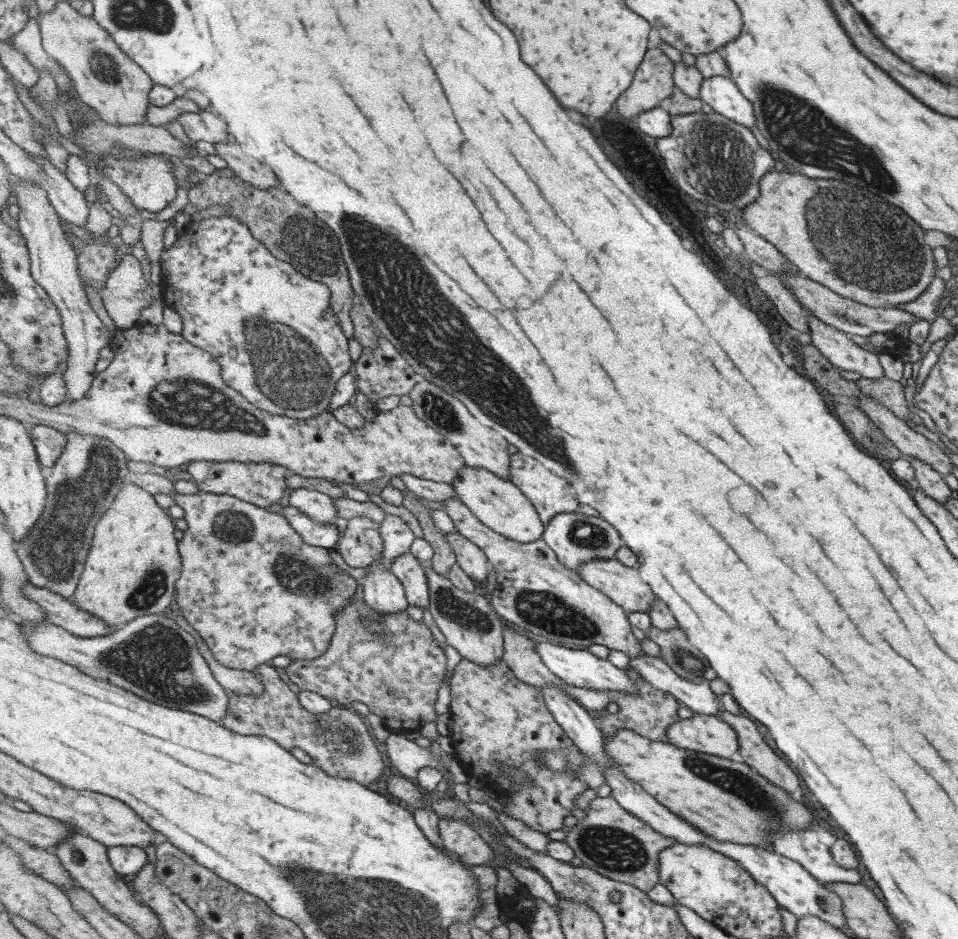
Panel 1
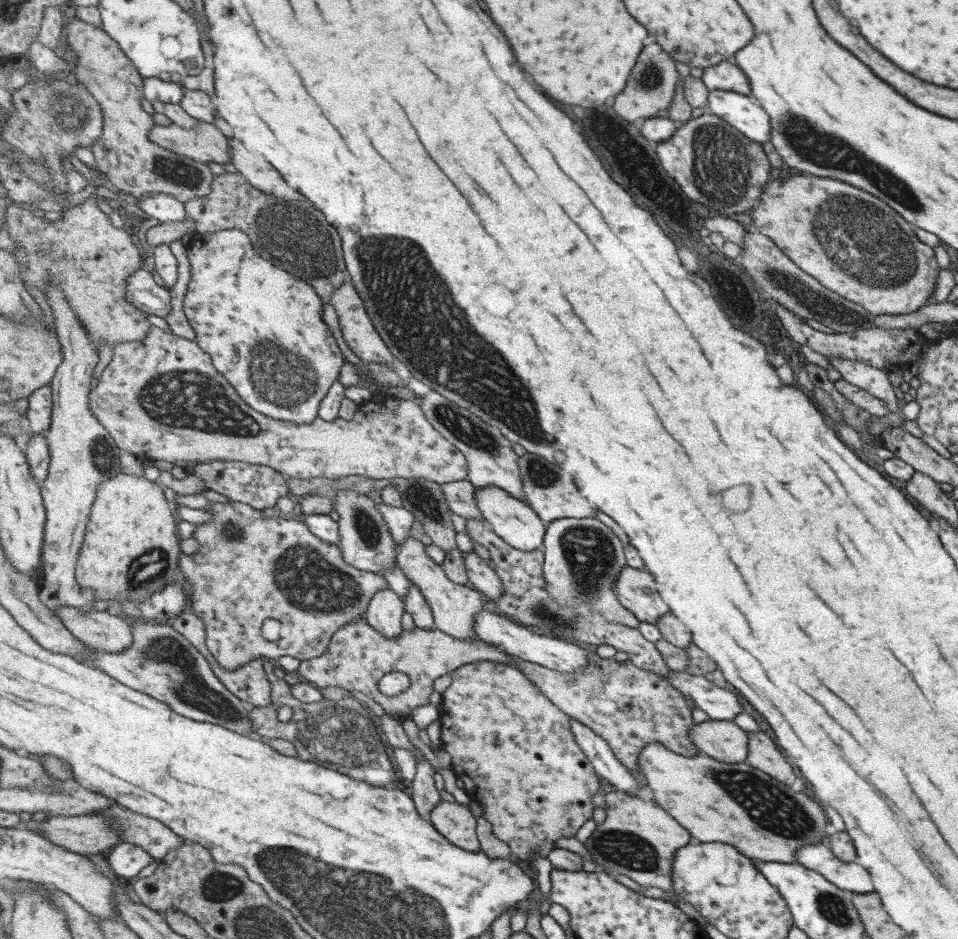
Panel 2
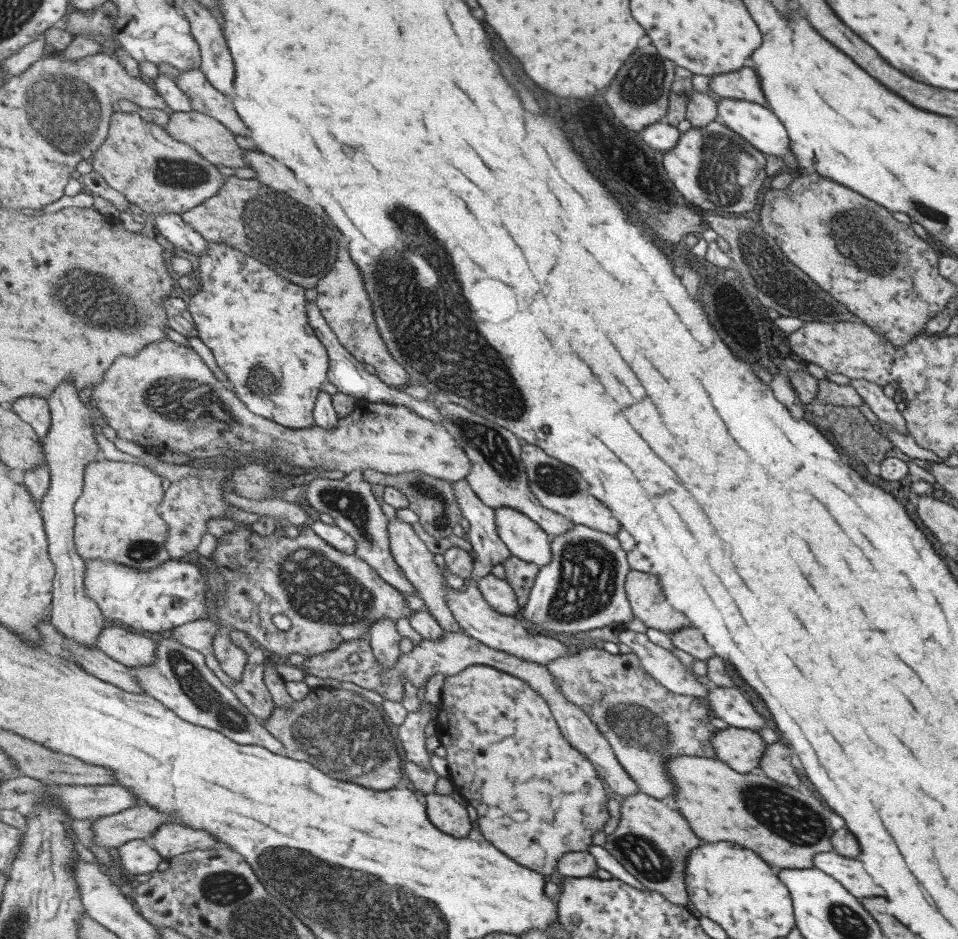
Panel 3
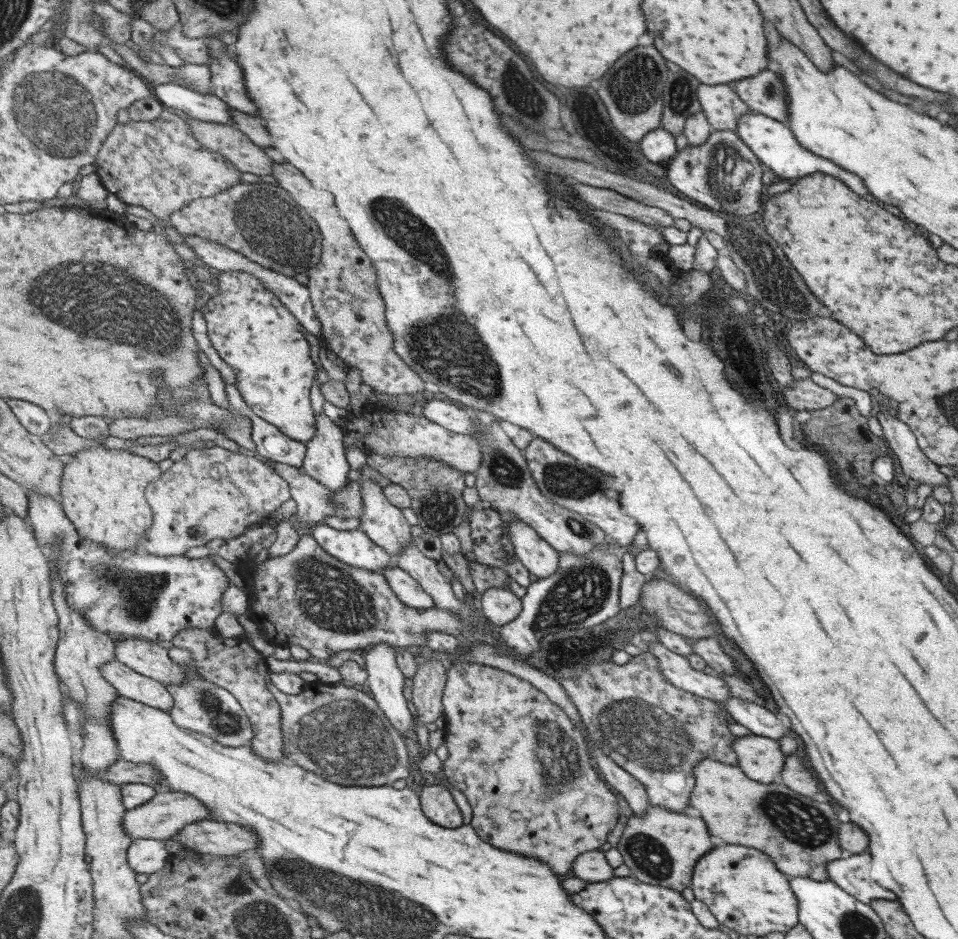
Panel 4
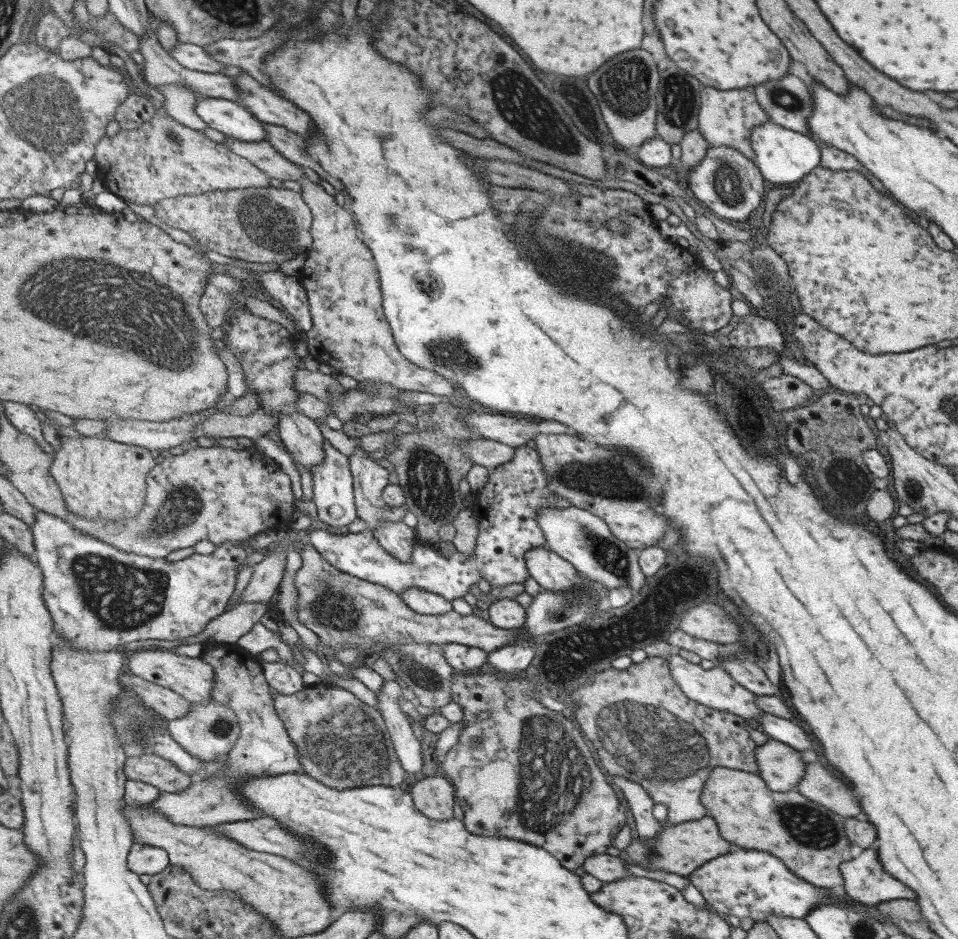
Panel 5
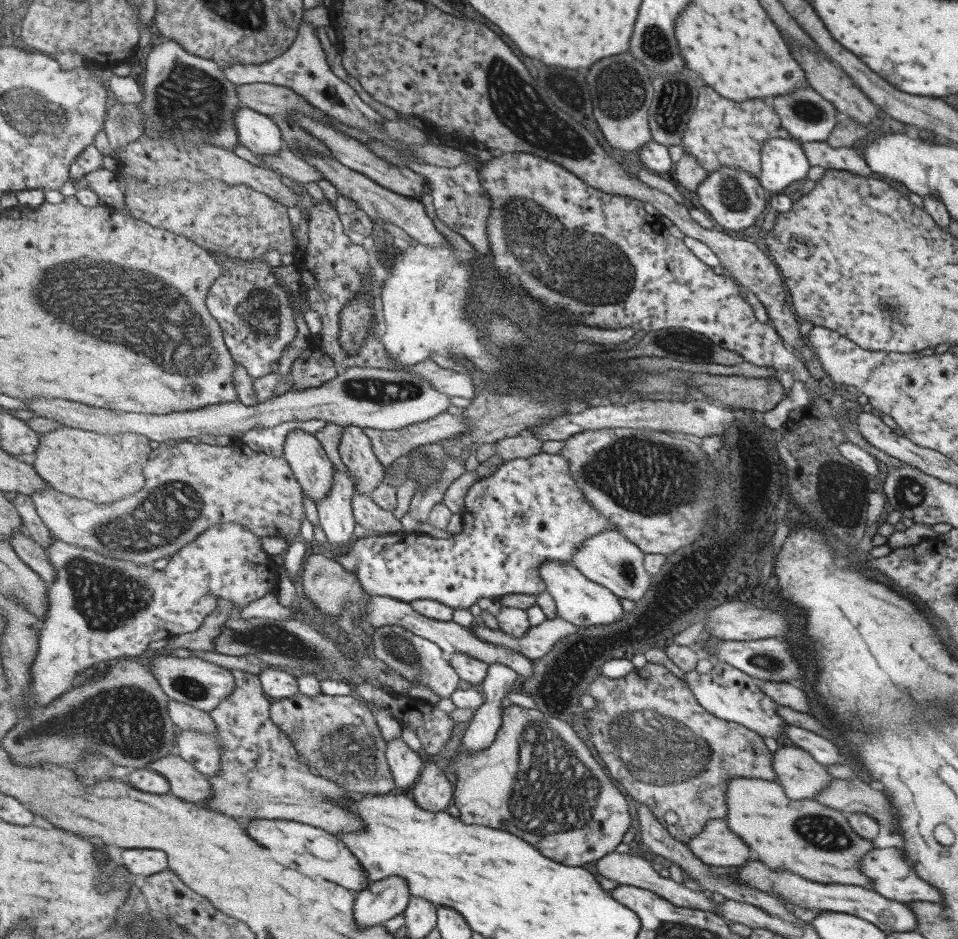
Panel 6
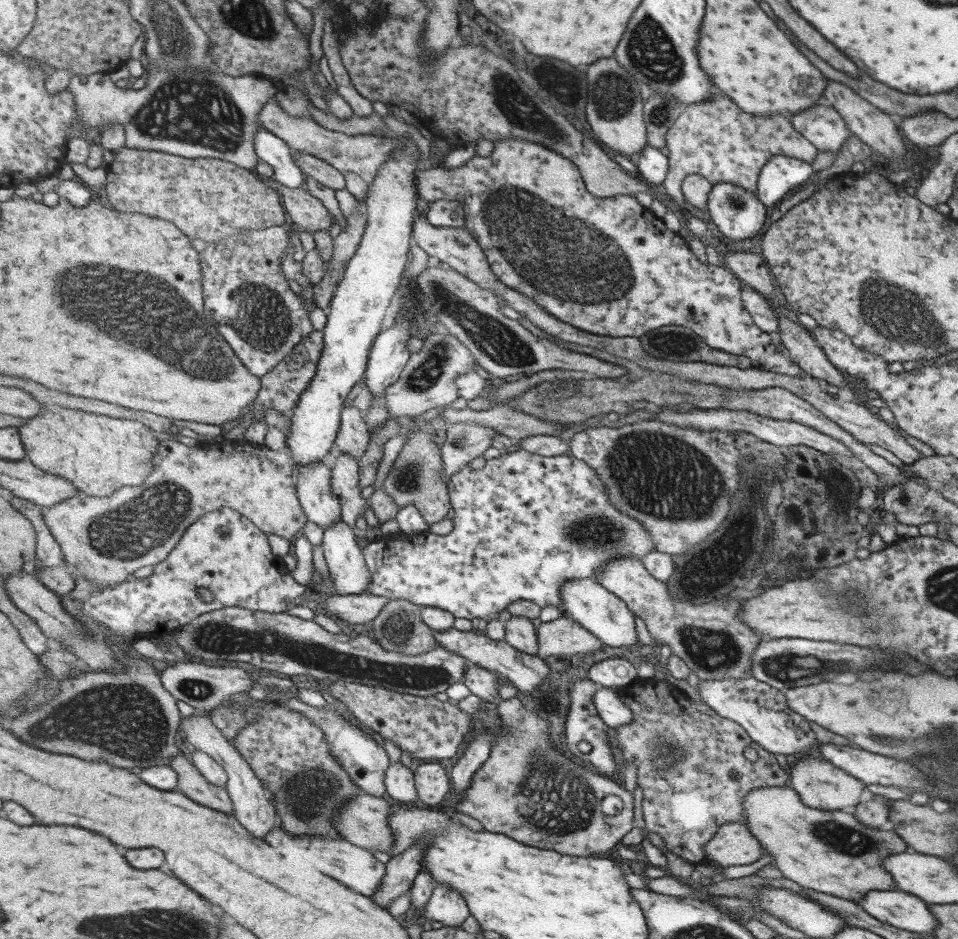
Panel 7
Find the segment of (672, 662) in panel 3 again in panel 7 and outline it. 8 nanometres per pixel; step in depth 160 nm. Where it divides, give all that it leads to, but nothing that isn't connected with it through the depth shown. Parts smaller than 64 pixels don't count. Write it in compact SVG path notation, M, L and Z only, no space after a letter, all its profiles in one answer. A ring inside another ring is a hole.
M747 675L736 681L729 679L699 681L697 686L700 700L703 703L708 707L712 707L715 714L742 726L750 738L767 752L784 755L803 754L803 756L799 757L805 757L805 754L809 754L809 748L817 742L807 721L800 714L786 707L786 698L782 691L755 680L752 675Z

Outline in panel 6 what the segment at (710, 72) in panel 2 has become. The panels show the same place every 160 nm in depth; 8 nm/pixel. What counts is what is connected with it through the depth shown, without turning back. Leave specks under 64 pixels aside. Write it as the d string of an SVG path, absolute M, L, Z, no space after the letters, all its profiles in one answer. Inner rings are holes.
M810 87L767 102L779 117L781 126L800 142L825 141L835 126L834 106Z

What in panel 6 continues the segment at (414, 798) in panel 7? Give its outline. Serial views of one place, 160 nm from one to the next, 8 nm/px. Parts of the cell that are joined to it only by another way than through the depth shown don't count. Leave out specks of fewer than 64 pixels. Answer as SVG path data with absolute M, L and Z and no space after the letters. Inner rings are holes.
M402 737L388 742L387 757L396 778L396 787L409 793L425 769L424 758L409 748Z

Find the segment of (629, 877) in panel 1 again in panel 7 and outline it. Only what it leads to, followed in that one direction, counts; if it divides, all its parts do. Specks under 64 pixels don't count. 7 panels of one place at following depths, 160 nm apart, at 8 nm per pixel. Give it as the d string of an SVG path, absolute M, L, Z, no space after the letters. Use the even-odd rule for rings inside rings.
M743 822L719 825L711 840L705 844L707 860L722 867L745 866L763 854L757 839L745 828Z

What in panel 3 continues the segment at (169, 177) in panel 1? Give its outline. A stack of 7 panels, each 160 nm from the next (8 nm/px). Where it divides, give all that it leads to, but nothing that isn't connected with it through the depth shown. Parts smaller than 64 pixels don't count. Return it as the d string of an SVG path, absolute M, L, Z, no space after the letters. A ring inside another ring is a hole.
M159 213L154 215L156 229L173 245L200 257L210 246L210 242L197 232L179 213Z

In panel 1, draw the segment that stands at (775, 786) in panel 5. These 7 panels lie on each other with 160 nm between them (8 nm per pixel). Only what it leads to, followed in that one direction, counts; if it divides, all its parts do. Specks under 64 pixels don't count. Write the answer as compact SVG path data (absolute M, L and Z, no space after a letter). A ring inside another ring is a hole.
M693 714L667 730L668 742L683 750L694 750L728 759L738 750L735 731L716 715Z

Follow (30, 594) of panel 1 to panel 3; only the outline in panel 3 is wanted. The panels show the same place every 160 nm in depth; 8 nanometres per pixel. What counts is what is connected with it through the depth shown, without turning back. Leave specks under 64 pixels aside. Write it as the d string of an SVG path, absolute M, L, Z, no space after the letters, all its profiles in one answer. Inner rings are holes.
M109 623L98 636L97 648L110 658L131 668L155 665L159 644L141 634L134 634L114 623Z

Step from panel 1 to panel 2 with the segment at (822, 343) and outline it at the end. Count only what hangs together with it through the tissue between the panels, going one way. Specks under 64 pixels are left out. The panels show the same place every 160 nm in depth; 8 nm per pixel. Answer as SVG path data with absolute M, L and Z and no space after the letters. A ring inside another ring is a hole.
M829 357L827 359L830 366L839 372L843 380L882 400L888 406L888 412L897 412L897 399L889 383L887 371L845 357Z

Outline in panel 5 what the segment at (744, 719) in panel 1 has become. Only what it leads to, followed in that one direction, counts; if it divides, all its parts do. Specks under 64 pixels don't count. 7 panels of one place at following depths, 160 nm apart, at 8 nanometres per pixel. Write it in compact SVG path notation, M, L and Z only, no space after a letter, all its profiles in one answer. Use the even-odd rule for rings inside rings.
M819 762L805 763L804 773L800 779L801 782L795 790L818 805L825 806L827 810L833 810L839 816L851 817L862 812L851 786L843 784Z

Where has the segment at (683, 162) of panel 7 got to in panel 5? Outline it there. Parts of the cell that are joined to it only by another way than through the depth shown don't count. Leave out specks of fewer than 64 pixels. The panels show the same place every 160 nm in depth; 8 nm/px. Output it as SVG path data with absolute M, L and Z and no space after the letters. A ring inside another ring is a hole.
M709 87L701 89L696 129L704 135L708 147L733 147L754 162L749 133L751 128L767 121L769 121L768 116L757 105L757 100L749 89L739 89L734 93ZM817 142L817 146L820 150L819 167L833 171L853 170L859 172L861 176L869 181L871 187L875 188L875 191L878 191L881 195L885 195L881 182L879 182L877 178L873 178L855 157L842 150L837 150L832 146L828 146L828 144L818 144Z

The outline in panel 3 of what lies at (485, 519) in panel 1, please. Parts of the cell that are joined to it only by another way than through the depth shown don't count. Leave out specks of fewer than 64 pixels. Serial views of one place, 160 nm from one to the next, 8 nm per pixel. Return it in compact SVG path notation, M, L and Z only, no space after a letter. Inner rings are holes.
M497 508L497 527L499 535L514 556L527 562L534 562L545 568L553 558L552 540L549 534L515 508Z

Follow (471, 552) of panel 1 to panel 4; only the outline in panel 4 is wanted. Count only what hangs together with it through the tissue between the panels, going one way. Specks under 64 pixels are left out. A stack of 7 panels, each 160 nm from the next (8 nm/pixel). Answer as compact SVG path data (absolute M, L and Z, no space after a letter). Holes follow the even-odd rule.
M491 588L481 595L483 616L496 625L503 626L521 614L523 601L507 588Z

